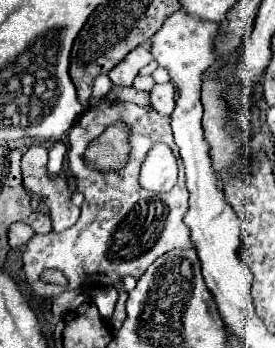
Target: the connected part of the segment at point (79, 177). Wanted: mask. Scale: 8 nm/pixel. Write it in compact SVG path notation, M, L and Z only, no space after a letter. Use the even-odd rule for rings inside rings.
M102 101L98 107L94 109L86 109L82 113L82 117L76 121L76 125L70 129L68 133L68 153L66 153L66 161L68 161L68 175L70 179L74 181L76 189L84 195L84 203L82 203L82 215L78 219L78 223L68 229L68 231L62 231L62 233L56 233L56 231L50 231L46 235L32 235L32 239L26 243L26 253L22 255L24 259L24 277L28 281L28 285L32 287L32 291L40 297L46 297L46 295L60 295L64 291L70 291L70 289L78 289L78 287L90 287L90 289L98 289L98 287L110 287L110 285L118 285L124 277L132 275L136 279L140 279L144 275L144 271L158 259L162 257L164 253L172 251L172 249L190 249L194 247L192 245L192 239L190 239L190 229L186 227L184 223L184 215L188 211L188 189L186 189L186 177L184 177L184 167L180 163L180 157L176 153L176 143L172 139L172 129L170 129L170 117L162 117L160 113L156 113L154 109L146 109L146 107L140 107L136 103L122 103L122 101ZM114 121L124 121L132 127L132 153L130 153L130 161L128 165L120 171L120 173L96 173L92 169L88 169L84 163L82 163L82 153L86 151L88 143L92 139L96 139L110 123ZM154 143L166 143L176 159L178 159L178 165L180 165L180 177L178 177L178 183L174 185L172 191L168 193L156 193L156 191L146 191L138 185L138 171L140 171L140 165L148 153L148 149L154 145ZM48 267L54 267L54 269L60 269L66 277L68 277L68 285L66 287L58 287L58 285L46 285L40 281L40 273Z

